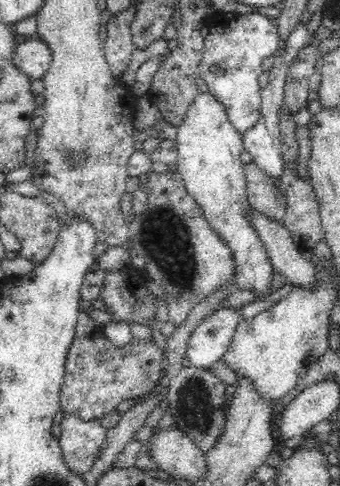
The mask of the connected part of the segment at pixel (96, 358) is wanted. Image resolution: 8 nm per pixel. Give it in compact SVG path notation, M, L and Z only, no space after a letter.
M81 310L74 342L67 352L66 371L60 390L60 405L64 412L89 422L116 410L127 398L137 398L155 386L160 375L163 352L153 339L150 342L133 338L128 347L117 347L95 318Z

